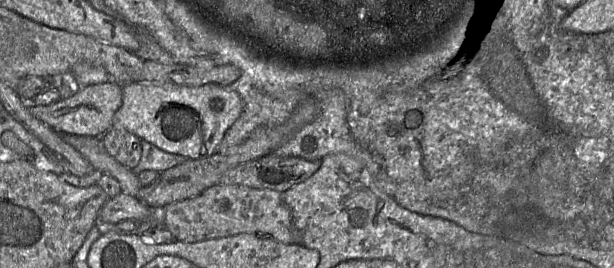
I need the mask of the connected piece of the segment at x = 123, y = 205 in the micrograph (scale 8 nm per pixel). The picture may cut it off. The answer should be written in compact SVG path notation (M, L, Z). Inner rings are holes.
M121 192L113 198L108 198L101 207L97 217L103 223L117 224L126 219L147 220L151 215L151 208L137 197Z

